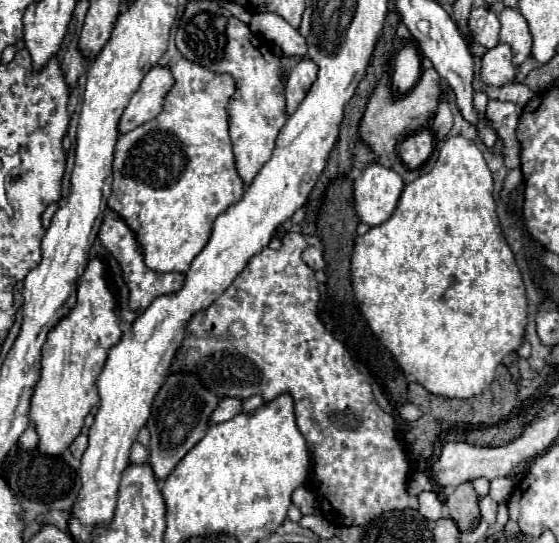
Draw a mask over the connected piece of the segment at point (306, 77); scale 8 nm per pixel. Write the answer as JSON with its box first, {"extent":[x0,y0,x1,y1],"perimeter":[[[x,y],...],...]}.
{"extent":[285,59,317,115],"perimeter":[[[301,59],[289,73],[287,85],[285,85],[285,99],[287,99],[287,115],[291,115],[301,99],[309,93],[309,87],[317,79],[317,65],[311,59]]]}

